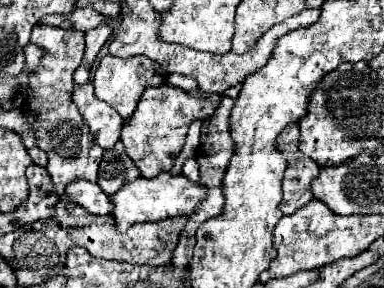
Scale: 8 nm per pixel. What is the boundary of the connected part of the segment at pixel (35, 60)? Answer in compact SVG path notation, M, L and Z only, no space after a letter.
M29 44L25 48L25 58L27 58L27 72L31 72L37 64L39 64L39 58L43 56L43 50L39 50L39 46L33 46Z

